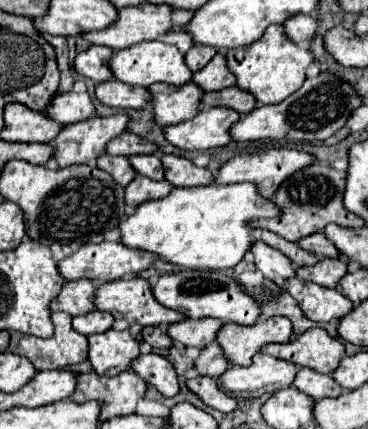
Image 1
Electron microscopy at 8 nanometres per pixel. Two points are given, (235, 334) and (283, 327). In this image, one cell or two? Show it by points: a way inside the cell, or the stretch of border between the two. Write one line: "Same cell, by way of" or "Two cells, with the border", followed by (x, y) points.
Same cell, by way of (279, 337)

